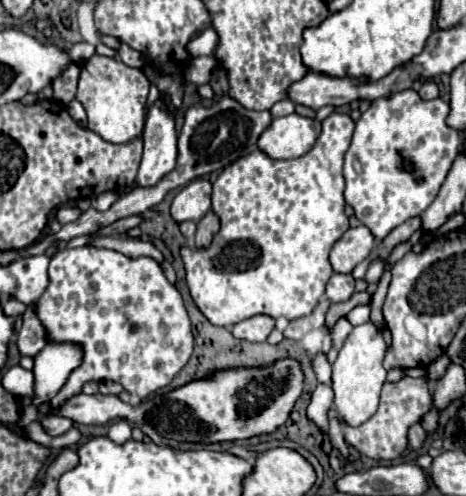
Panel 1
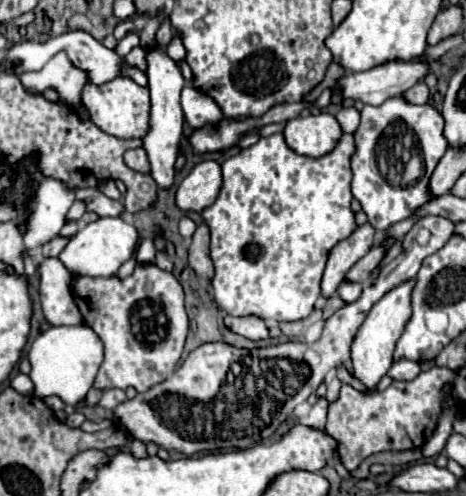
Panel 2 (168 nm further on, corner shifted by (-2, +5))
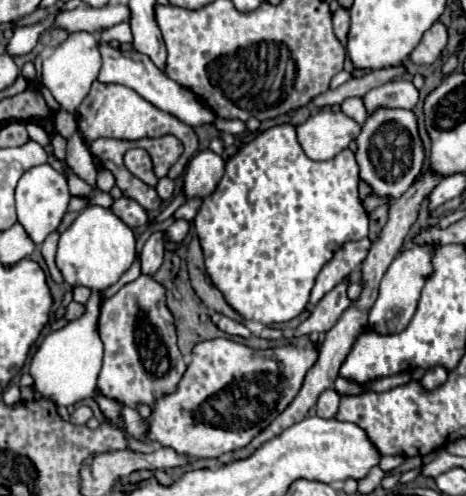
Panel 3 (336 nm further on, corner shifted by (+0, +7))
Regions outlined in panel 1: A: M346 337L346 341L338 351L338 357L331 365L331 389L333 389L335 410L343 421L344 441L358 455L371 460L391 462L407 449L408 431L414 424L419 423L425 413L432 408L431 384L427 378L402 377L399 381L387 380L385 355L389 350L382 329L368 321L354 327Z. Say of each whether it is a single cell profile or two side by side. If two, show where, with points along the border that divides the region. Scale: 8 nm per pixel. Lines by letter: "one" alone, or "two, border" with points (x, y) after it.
A: two, border (386, 379), (380, 389), (378, 405), (371, 417), (358, 425), (343, 422)

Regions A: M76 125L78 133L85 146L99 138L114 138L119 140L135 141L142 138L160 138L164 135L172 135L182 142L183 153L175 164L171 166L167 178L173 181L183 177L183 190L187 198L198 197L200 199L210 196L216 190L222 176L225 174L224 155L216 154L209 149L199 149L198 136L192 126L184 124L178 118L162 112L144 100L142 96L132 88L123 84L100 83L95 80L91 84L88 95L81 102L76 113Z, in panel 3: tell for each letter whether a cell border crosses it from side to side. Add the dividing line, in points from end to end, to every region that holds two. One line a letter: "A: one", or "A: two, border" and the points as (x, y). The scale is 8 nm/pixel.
A: two, border (199, 149), (186, 164), (183, 176)

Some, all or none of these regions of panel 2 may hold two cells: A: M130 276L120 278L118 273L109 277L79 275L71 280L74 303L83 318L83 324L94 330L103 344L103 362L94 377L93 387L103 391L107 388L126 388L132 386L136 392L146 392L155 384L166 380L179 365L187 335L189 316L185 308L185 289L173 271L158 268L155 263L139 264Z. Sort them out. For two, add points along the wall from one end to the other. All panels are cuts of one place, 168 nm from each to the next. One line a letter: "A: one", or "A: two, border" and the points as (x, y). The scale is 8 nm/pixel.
A: one

